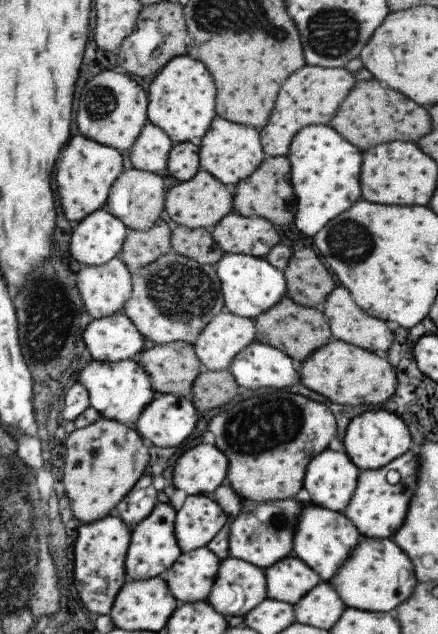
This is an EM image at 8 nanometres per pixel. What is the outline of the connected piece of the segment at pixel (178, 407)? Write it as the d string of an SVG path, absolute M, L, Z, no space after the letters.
M155 393L149 404L141 409L134 422L135 430L155 446L175 448L193 432L199 416L190 400Z

